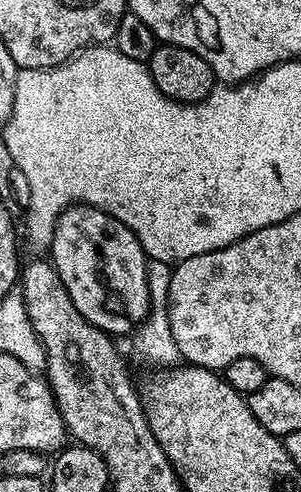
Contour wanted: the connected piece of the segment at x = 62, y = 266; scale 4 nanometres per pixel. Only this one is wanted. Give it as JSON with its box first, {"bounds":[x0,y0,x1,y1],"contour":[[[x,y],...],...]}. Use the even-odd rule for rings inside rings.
{"bounds":[51,203,148,337],"contour":[[[85,203],[69,207],[55,225],[51,262],[67,293],[71,293],[75,309],[110,337],[125,335],[129,330],[130,334],[135,325],[148,320],[147,256],[135,233],[115,217]]]}

